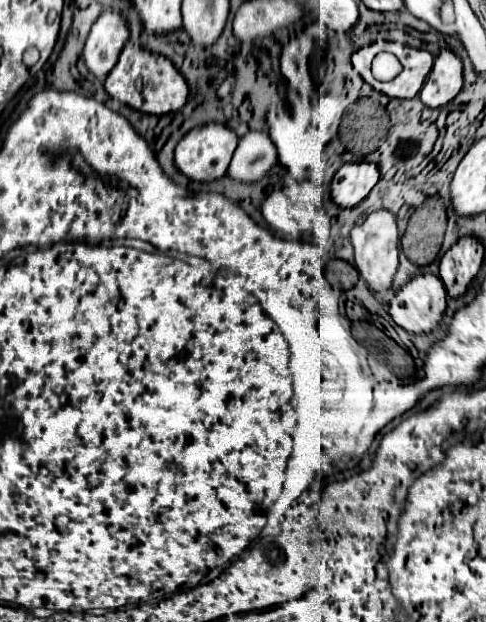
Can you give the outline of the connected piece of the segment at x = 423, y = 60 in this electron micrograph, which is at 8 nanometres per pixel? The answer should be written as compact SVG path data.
M379 42L379 44L369 44L361 50L357 50L359 54L371 54L371 60L375 58L375 54L379 52L385 52L385 50L397 50L397 58L399 62L403 62L403 70L397 78L393 78L391 82L377 82L371 74L371 62L365 66L353 66L361 78L371 84L377 92L383 92L391 98L401 98L401 100L409 100L409 98L415 98L419 94L419 90L423 88L425 80L427 80L427 74L433 66L433 56L429 52L419 52L415 48L403 48L403 44L391 44L391 42Z

